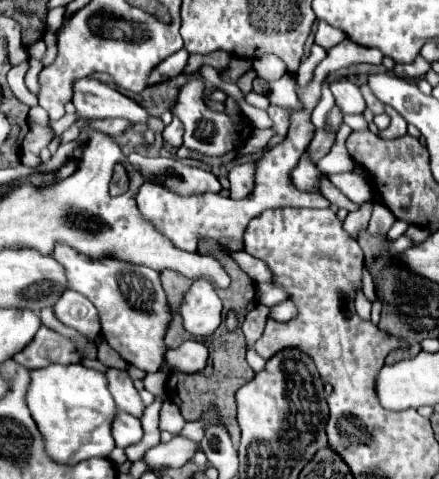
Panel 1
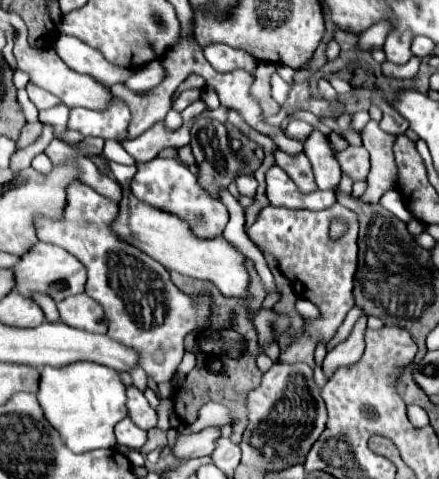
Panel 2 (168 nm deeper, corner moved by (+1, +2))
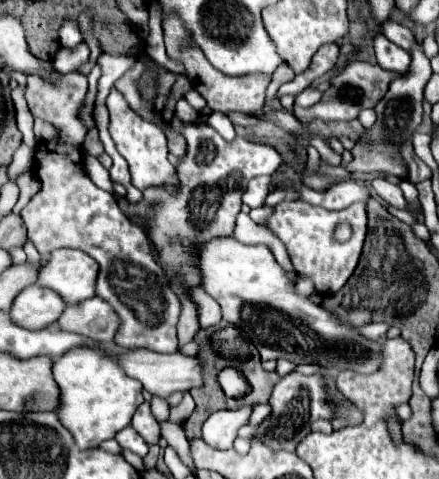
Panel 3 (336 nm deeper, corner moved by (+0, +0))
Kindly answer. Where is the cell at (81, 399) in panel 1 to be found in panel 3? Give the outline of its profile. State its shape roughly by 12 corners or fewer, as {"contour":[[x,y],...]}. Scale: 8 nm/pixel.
{"contour":[[76,346],[54,362],[58,416],[80,450],[130,424],[142,384]]}

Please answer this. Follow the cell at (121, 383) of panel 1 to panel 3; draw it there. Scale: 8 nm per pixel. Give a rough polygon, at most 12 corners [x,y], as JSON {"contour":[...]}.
{"contour":[[148,402],[130,424],[150,446],[160,440],[160,426]]}

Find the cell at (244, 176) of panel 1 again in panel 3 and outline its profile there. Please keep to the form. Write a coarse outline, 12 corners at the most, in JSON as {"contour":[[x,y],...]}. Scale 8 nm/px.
{"contour":[[256,176],[244,190],[244,204],[264,206],[272,176]]}

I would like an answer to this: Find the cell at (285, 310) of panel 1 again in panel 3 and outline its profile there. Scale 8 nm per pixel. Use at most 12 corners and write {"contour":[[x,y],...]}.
{"contour":[[385,322],[370,323],[361,328],[366,338],[385,337],[391,326]]}

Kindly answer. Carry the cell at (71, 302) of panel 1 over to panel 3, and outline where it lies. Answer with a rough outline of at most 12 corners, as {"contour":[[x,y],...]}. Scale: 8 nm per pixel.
{"contour":[[102,298],[68,306],[58,320],[98,342],[114,342],[120,316]]}

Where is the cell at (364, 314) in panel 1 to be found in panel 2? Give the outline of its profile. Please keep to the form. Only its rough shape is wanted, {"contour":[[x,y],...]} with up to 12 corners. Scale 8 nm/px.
{"contour":[[359,318],[349,338],[323,360],[327,378],[335,368],[361,358],[367,318]]}

